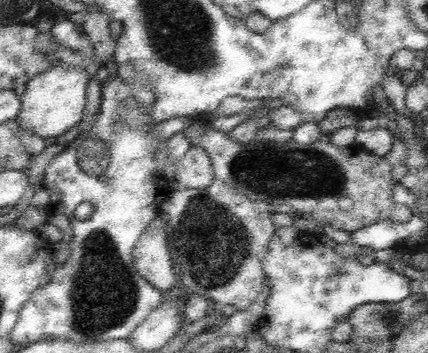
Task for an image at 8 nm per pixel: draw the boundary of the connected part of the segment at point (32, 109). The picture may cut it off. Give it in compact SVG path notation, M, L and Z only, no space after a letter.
M54 66L41 74L36 74L26 84L25 92L20 97L20 110L17 116L19 126L37 135L42 139L51 137L56 138L65 134L69 128L75 128L81 123L83 118L83 110L85 110L86 88L90 79L91 70L88 68L73 66Z

